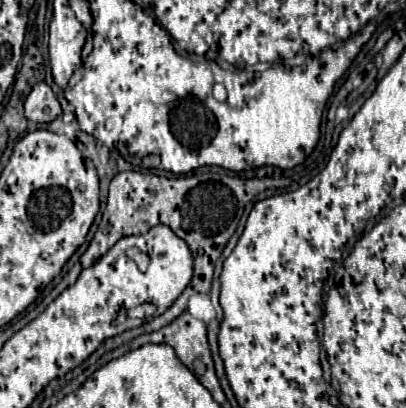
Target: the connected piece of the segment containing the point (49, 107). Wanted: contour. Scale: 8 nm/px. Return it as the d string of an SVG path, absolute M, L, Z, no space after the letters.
M38 82L24 102L24 116L34 124L48 124L60 114L62 114L62 108L52 88L44 82Z

